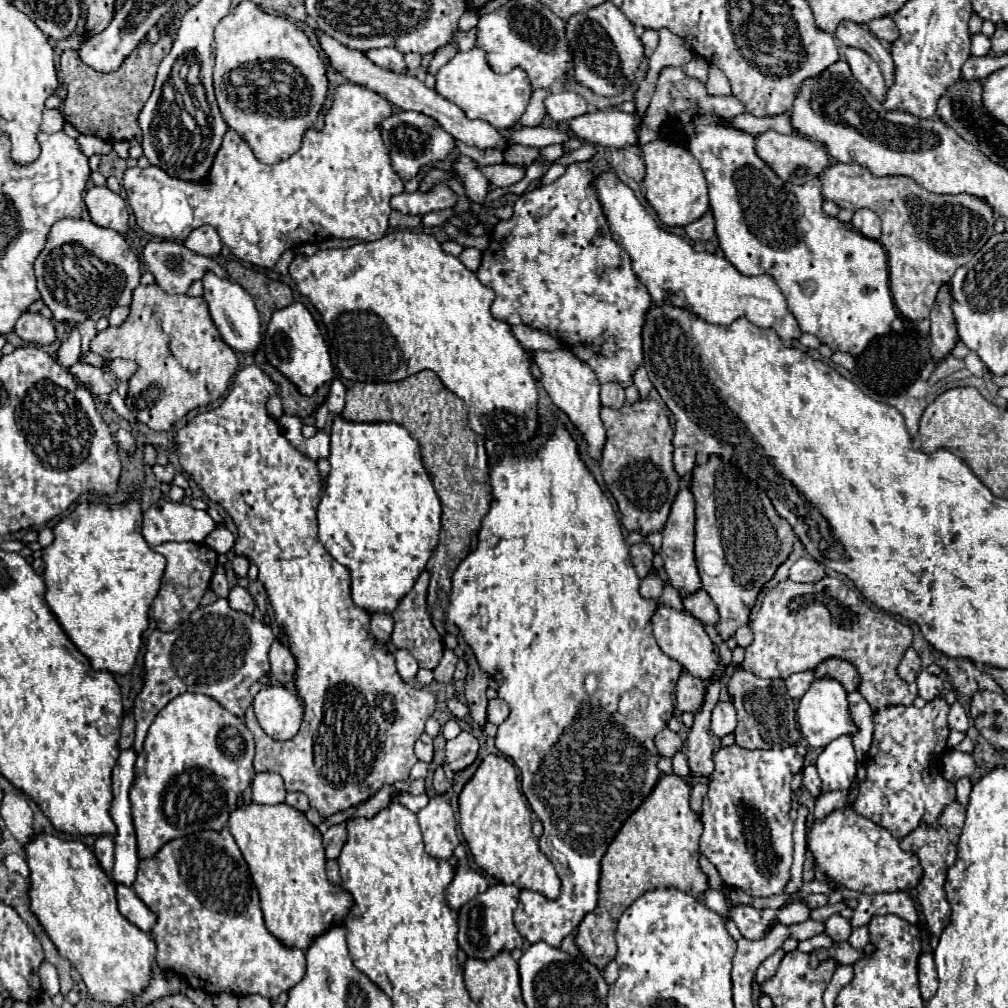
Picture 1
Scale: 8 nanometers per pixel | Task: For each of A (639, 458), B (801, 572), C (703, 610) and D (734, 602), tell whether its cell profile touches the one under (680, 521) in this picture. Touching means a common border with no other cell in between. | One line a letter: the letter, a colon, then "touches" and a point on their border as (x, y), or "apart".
A: touches (671, 507)
B: apart
C: touches (693, 593)
D: touches (694, 535)

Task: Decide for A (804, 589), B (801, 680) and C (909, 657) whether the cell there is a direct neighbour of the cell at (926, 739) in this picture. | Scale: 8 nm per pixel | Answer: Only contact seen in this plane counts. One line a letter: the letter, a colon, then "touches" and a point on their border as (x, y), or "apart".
A: touches (893, 704)
B: apart
C: apart

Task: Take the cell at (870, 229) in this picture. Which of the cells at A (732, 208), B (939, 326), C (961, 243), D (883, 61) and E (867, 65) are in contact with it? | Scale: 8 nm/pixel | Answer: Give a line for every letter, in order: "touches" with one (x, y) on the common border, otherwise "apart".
A: touches (861, 233)
B: apart
C: touches (877, 216)
D: apart
E: apart

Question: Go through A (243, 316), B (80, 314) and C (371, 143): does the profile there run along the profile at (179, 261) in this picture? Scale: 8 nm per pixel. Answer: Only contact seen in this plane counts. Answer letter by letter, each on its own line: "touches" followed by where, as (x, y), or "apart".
A: touches (214, 273)
B: touches (141, 260)
C: touches (167, 238)

